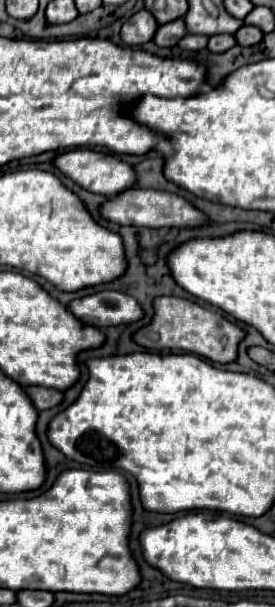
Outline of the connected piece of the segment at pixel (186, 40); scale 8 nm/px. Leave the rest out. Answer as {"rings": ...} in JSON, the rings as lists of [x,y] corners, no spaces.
{"rings":[[[187,34],[179,40],[179,48],[181,50],[191,50],[191,52],[197,52],[197,50],[203,50],[207,46],[207,36],[193,36],[193,34]]]}

